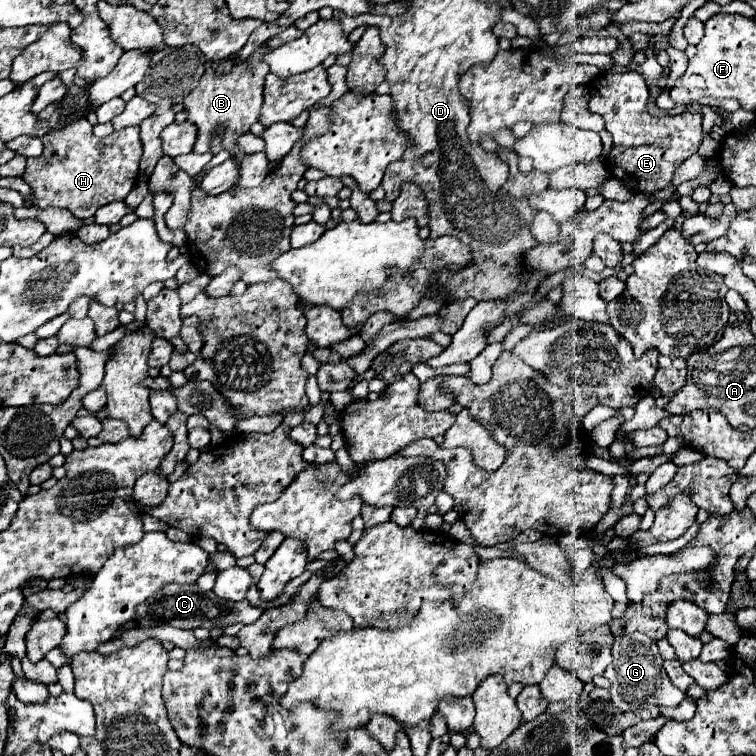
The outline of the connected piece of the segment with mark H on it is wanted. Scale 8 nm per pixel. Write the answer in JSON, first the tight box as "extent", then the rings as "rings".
{"extent":[22,120,142,218],"rings":[[[78,120],[76,124],[70,124],[66,128],[54,130],[48,136],[44,136],[44,152],[38,158],[28,158],[26,170],[22,174],[22,180],[30,184],[32,188],[32,204],[38,208],[68,208],[78,218],[90,218],[94,212],[110,202],[124,200],[128,192],[134,188],[140,172],[140,158],[142,158],[142,140],[140,140],[140,128],[124,128],[114,130],[108,138],[96,138],[92,134],[92,126],[88,120]]]}

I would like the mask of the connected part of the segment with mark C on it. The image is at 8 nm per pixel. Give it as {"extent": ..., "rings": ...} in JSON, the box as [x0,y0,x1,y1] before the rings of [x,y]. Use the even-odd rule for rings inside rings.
{"extent":[134,584,264,630],"rings":[[[168,584],[164,586],[162,592],[150,596],[150,600],[144,600],[136,608],[134,624],[138,628],[148,628],[148,626],[158,626],[158,620],[162,626],[172,626],[180,630],[196,630],[196,628],[226,628],[230,624],[242,622],[242,624],[252,624],[260,618],[264,610],[252,606],[248,600],[238,600],[238,602],[228,602],[220,600],[214,592],[202,592],[196,584]],[[148,622],[148,626],[146,626]]]}

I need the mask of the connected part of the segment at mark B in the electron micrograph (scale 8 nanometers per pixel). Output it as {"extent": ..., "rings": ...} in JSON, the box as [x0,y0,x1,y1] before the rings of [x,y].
{"extent":[184,44,270,152],"rings":[[[266,44],[258,46],[256,52],[240,62],[238,56],[232,58],[232,68],[228,74],[218,74],[216,64],[208,64],[206,72],[202,74],[198,86],[184,98],[184,108],[188,110],[188,120],[198,126],[198,140],[194,152],[214,152],[220,150],[234,150],[238,146],[240,134],[248,132],[254,122],[258,122],[258,114],[262,108],[262,88],[264,78],[270,72],[268,64],[262,60],[264,52],[270,52]]]}

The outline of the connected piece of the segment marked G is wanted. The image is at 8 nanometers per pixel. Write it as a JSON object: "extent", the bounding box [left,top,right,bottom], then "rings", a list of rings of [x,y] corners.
{"extent":[604,632,686,712],"rings":[[[640,632],[616,636],[612,644],[612,664],[604,672],[604,676],[612,682],[610,694],[614,706],[622,712],[634,712],[648,706],[678,706],[686,694],[668,680],[662,662],[664,660],[660,658],[656,642],[648,640],[648,636]]]}

